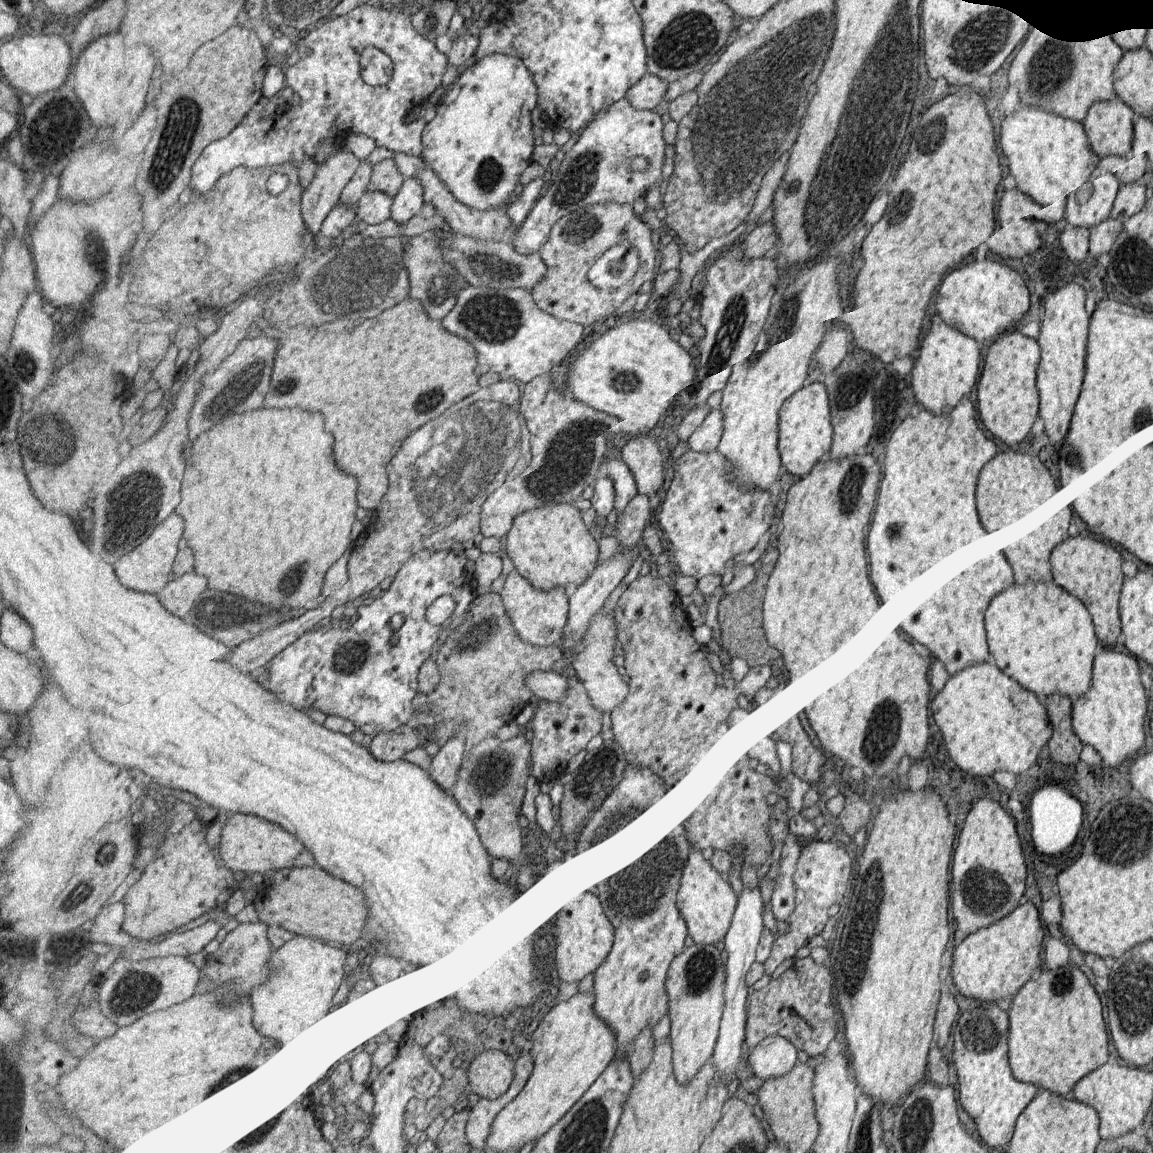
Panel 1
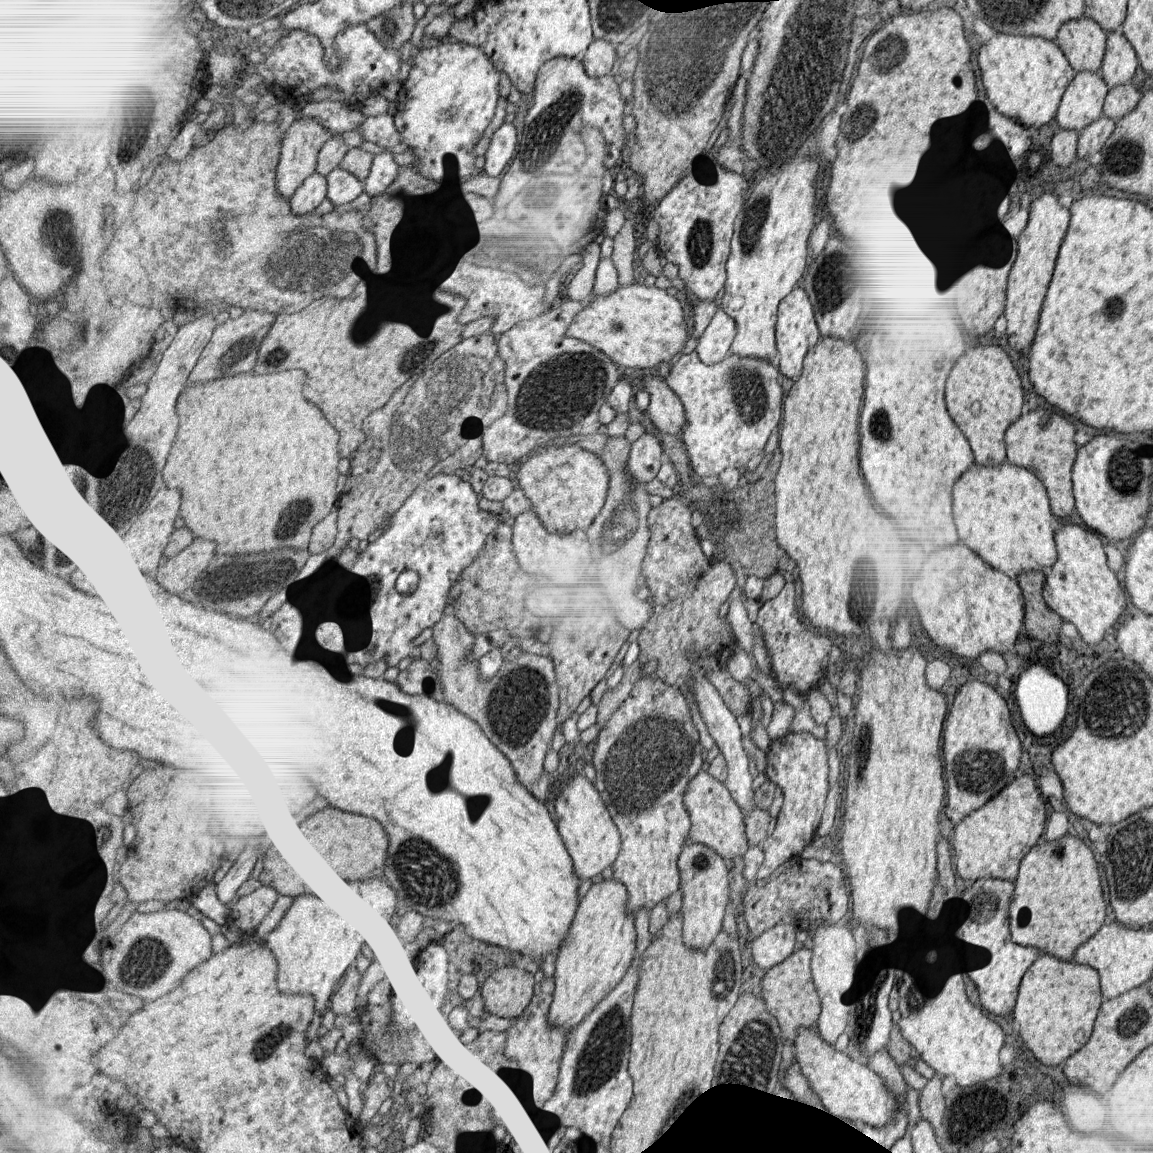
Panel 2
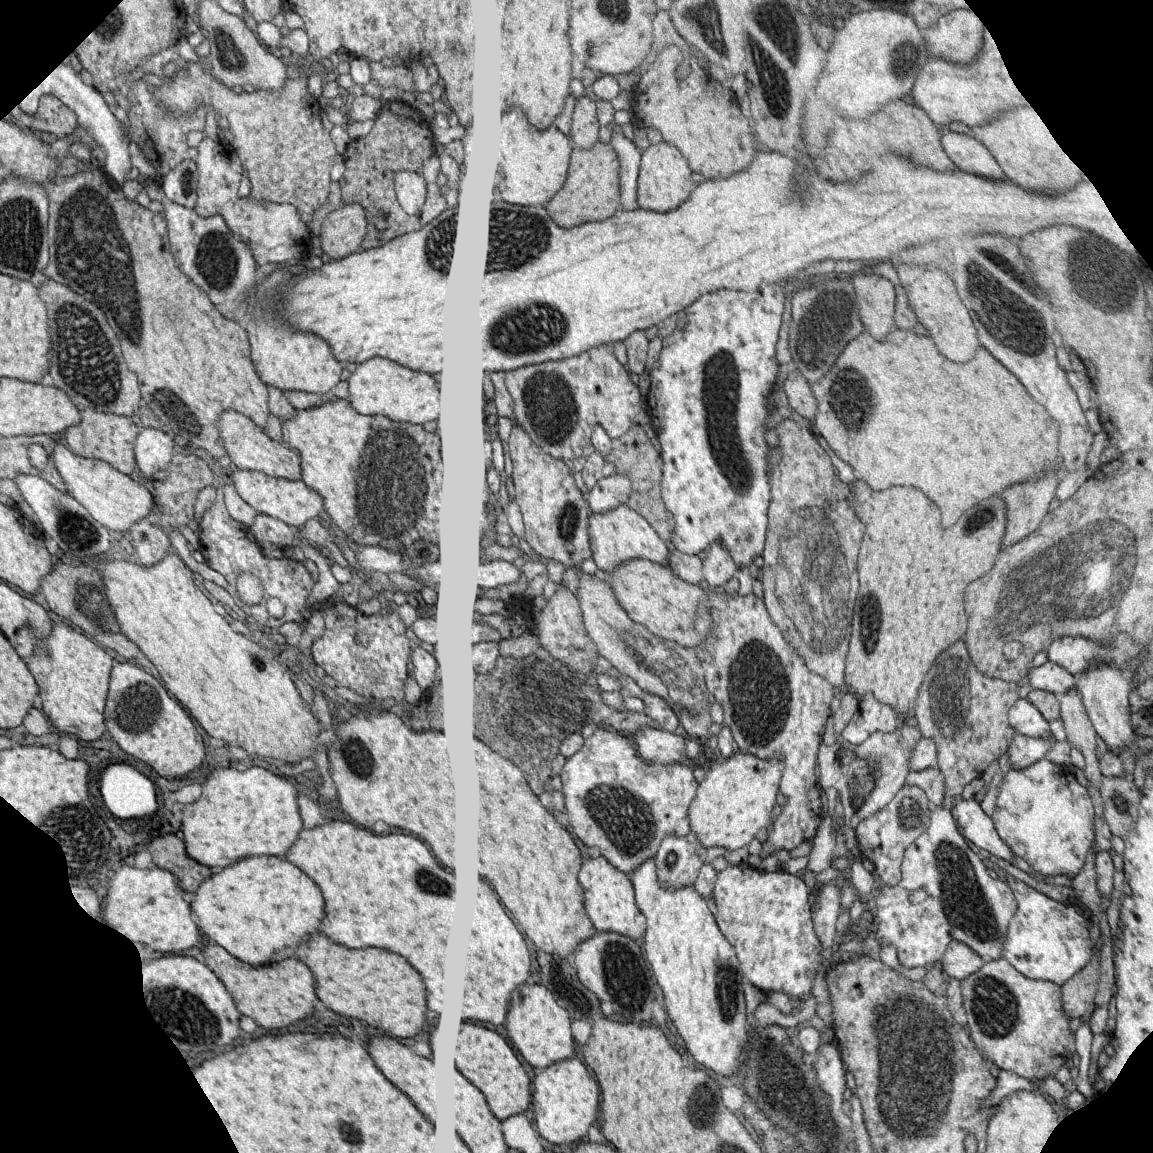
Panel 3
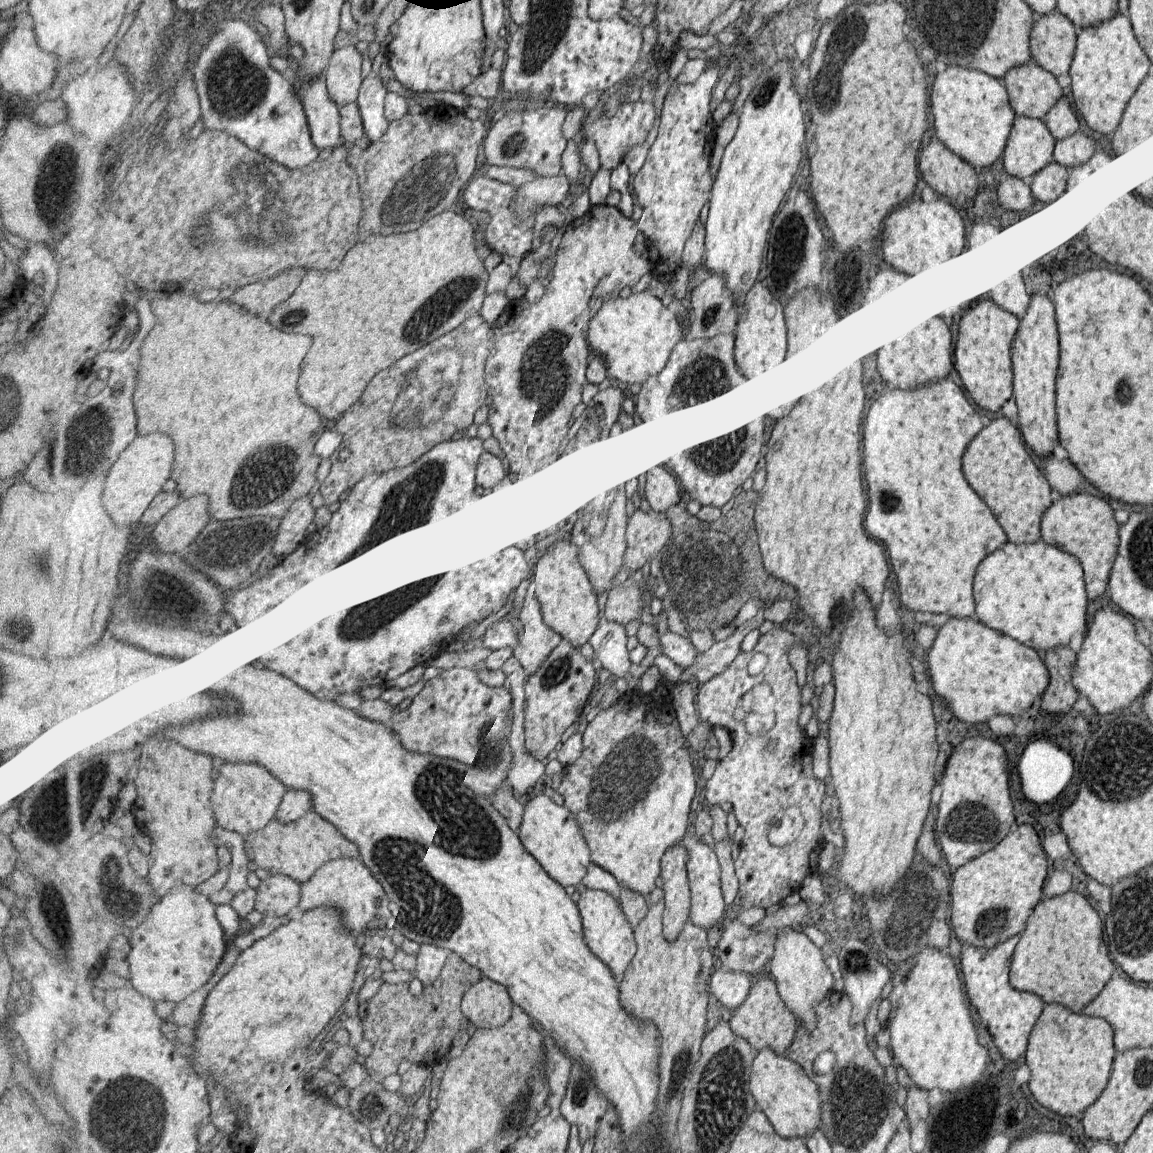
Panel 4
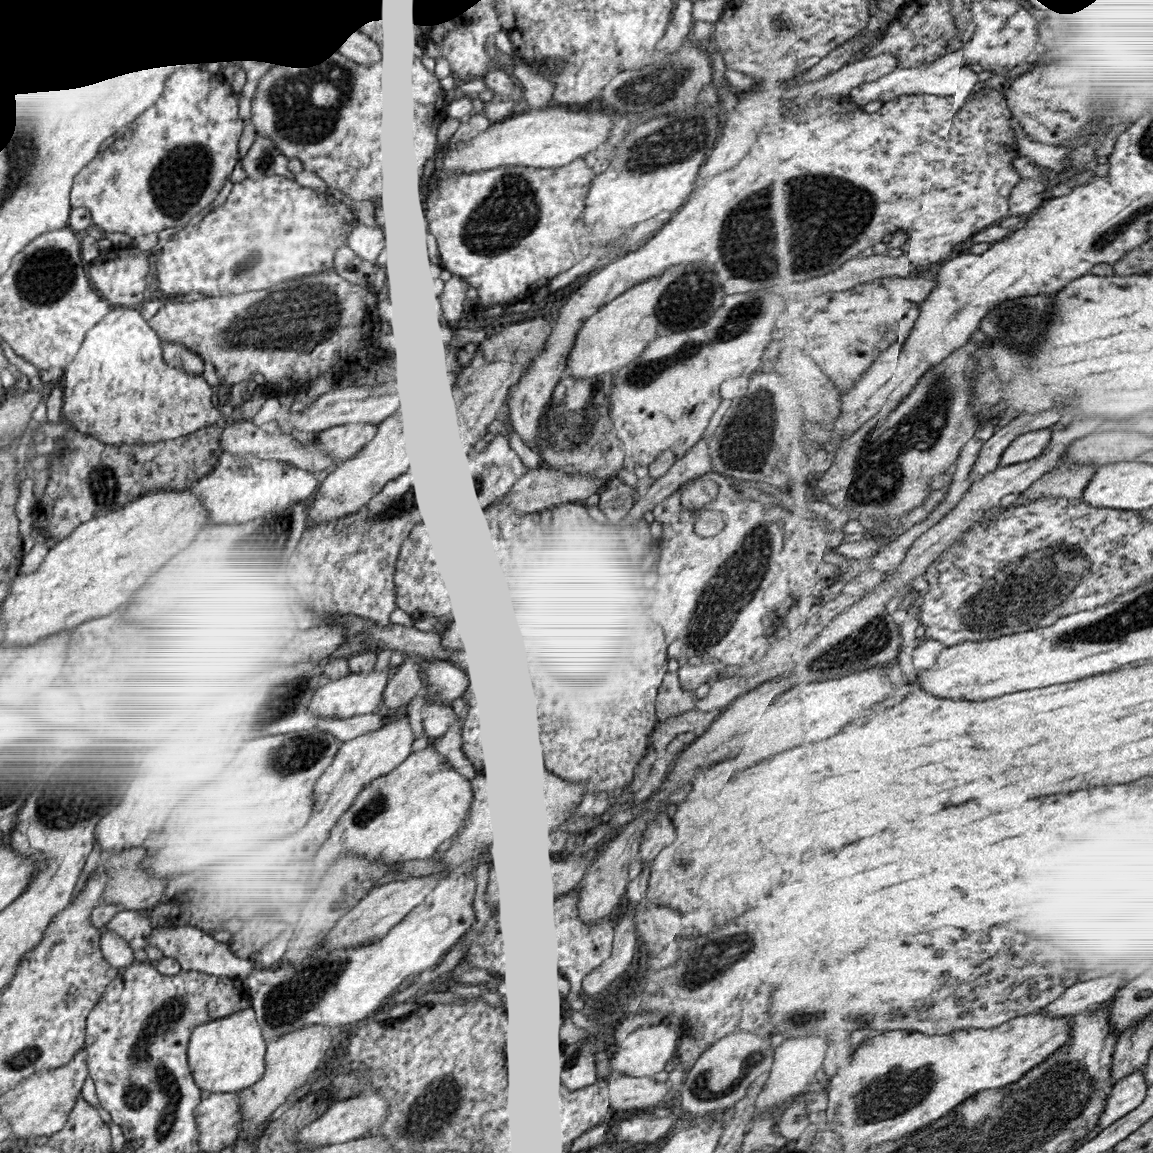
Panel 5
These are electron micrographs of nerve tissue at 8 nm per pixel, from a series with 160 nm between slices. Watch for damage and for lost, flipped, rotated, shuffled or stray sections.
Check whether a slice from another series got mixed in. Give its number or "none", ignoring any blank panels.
5

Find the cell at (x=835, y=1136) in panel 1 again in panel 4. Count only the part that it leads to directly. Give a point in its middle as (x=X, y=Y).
(x=796, y=966)

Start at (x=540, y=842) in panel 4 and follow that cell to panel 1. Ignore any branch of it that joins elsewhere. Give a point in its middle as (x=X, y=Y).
(x=583, y=937)

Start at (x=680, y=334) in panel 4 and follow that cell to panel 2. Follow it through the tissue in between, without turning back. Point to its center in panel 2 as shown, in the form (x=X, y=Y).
(x=641, y=325)

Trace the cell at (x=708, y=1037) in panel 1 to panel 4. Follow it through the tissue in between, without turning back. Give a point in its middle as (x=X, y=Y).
(x=676, y=891)

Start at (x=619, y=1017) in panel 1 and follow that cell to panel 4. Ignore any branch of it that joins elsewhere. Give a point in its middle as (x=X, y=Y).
(x=630, y=794)

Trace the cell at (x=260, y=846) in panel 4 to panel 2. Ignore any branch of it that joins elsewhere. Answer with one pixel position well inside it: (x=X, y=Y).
(x=333, y=845)

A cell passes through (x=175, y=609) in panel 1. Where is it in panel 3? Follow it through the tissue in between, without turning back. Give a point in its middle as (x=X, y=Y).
(x=874, y=292)

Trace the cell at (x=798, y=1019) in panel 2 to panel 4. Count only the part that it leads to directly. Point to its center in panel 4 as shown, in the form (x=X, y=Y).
(x=762, y=1021)

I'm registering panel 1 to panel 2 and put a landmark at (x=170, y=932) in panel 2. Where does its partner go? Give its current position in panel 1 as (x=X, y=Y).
(x=156, y=965)

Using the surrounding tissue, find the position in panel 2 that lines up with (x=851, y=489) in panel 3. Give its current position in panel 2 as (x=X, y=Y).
(x=348, y=449)

